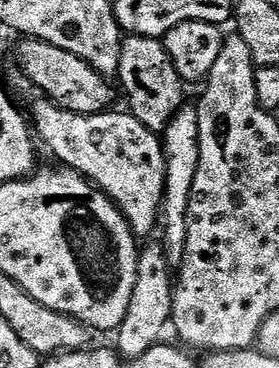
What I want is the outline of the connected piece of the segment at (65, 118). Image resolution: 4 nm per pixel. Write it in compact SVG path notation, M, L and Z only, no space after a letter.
M44 94L38 97L38 100L33 100L29 104L28 115L31 117L31 128L36 139L40 143L42 140L53 151L53 156L57 159L54 161L78 172L90 184L100 188L121 211L134 236L144 238L151 235L156 228L158 231L161 199L165 196L165 155L161 149L161 136L147 130L147 126L143 126L139 118L135 118L125 110L122 112L106 110L100 116L84 116L59 107L54 100Z

